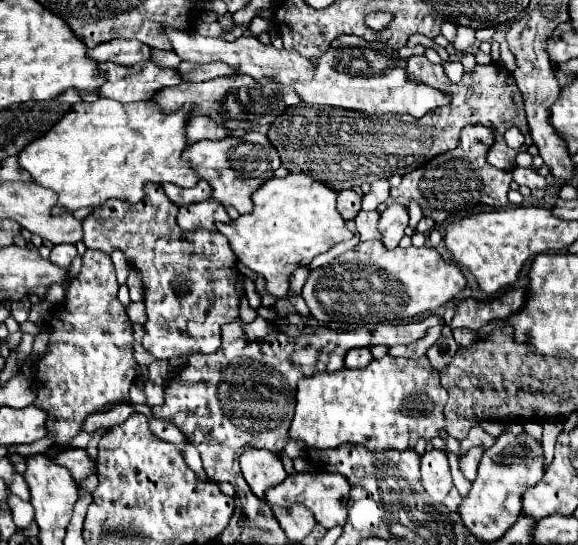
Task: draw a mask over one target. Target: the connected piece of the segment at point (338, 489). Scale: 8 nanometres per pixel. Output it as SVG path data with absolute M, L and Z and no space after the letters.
M297 473L297 475L289 475L281 485L269 489L269 493L265 493L265 501L281 507L301 503L313 513L317 523L321 523L325 529L331 529L335 525L343 527L347 521L349 491L351 491L349 481L339 473Z

